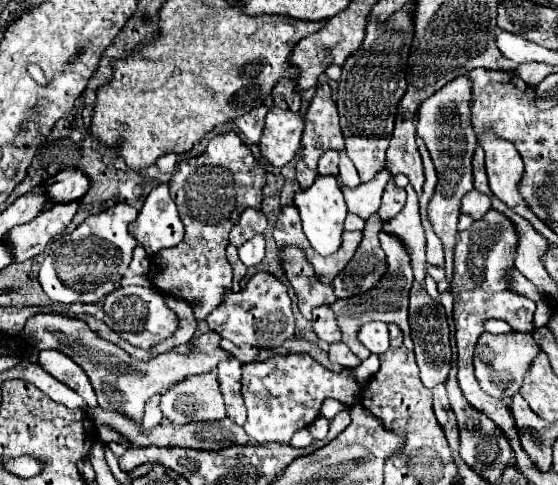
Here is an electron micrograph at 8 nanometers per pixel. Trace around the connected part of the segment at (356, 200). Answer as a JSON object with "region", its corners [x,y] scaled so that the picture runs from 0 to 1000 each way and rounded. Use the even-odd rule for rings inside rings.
{"region":[[[685,351],[681,359],[674,359],[670,371],[642,384],[642,388],[624,388],[624,384],[613,384],[613,396],[616,396],[616,408],[620,408],[620,421],[624,421],[624,433],[631,441],[642,441],[645,449],[659,454],[670,437],[677,437],[681,429],[681,408],[685,408],[685,396],[692,388],[692,379],[703,371],[703,359],[699,351]]]}

